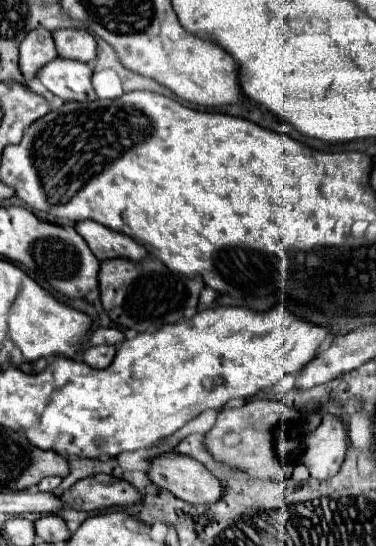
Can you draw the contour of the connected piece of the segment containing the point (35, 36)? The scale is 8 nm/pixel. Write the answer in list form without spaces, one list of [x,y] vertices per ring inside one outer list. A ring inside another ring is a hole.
[[[33,29],[19,47],[19,69],[25,79],[35,79],[39,69],[57,57],[53,37],[47,29]]]

